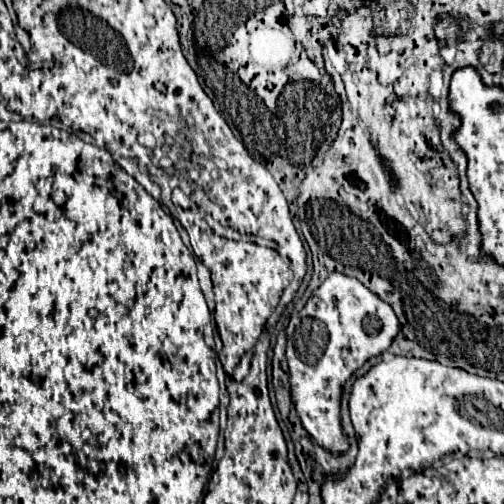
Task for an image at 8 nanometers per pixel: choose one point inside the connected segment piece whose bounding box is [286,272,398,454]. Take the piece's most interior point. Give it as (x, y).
(330, 344)

